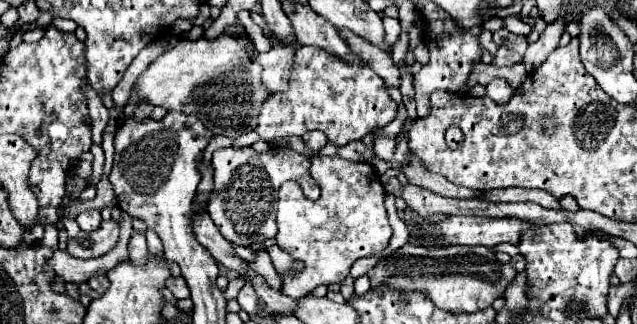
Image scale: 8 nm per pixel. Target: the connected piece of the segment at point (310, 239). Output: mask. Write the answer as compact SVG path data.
M315 154L311 158L311 174L321 186L321 196L315 202L299 196L297 184L283 184L279 188L277 246L287 250L295 260L305 262L301 274L281 276L283 294L291 298L303 298L319 284L341 284L355 260L381 256L391 240L391 224L383 206L385 188L371 164Z

